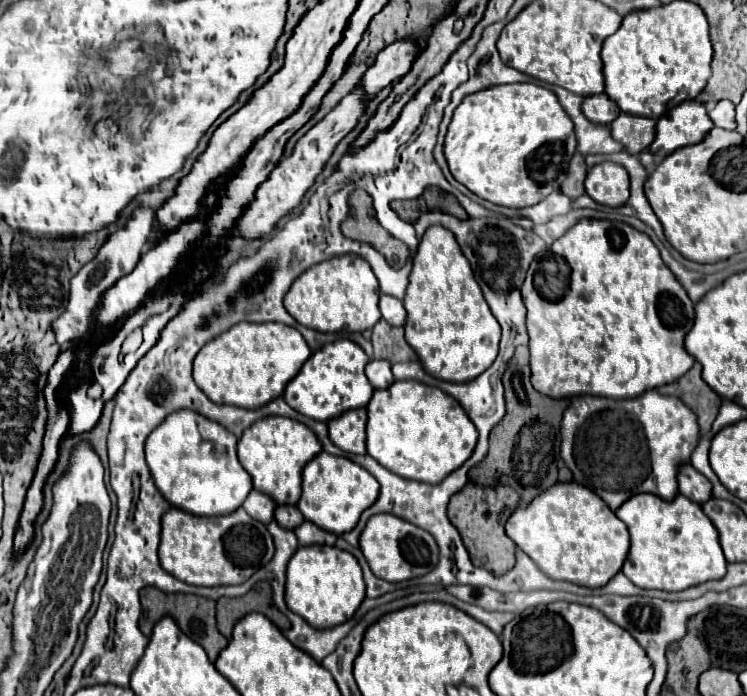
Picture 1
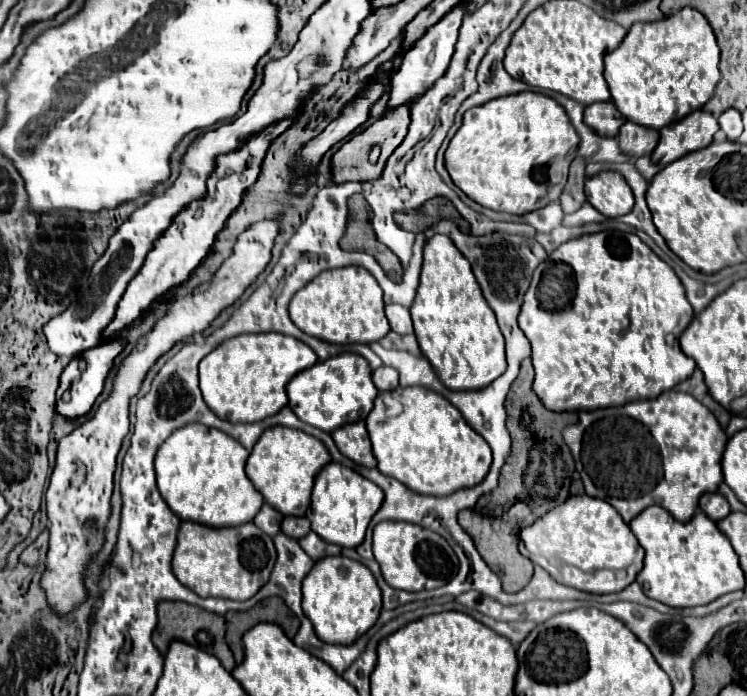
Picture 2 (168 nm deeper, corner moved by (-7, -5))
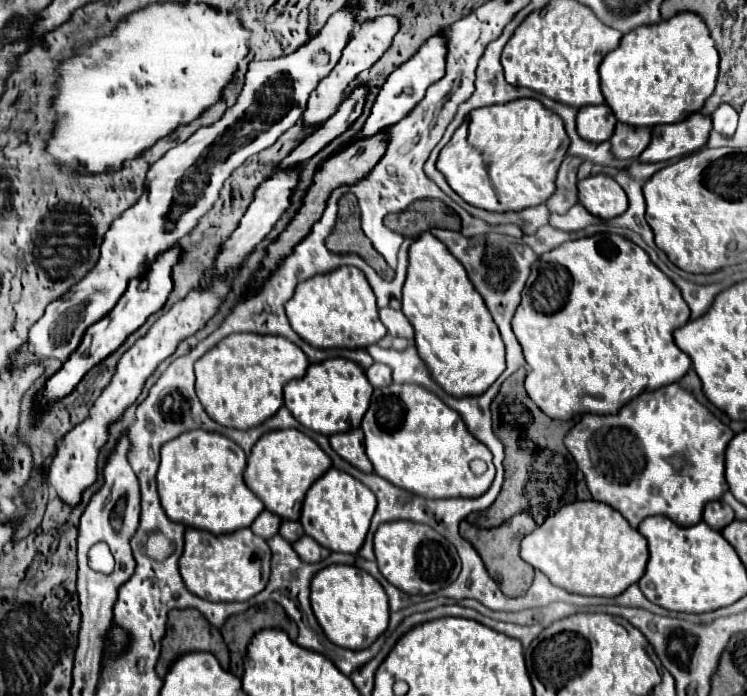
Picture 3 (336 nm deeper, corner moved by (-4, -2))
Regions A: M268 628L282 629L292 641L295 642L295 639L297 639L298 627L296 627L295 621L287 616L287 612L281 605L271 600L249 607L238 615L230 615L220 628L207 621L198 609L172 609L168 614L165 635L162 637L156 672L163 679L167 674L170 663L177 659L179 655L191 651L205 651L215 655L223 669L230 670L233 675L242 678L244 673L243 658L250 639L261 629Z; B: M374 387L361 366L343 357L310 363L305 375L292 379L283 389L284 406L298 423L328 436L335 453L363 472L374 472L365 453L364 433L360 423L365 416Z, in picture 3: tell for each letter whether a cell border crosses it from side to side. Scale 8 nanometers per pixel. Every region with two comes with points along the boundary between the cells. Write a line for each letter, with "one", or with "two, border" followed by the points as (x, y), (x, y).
A: two, border (220, 628), (220, 634), (229, 652), (230, 669)
B: two, border (359, 428), (351, 428), (328, 436)

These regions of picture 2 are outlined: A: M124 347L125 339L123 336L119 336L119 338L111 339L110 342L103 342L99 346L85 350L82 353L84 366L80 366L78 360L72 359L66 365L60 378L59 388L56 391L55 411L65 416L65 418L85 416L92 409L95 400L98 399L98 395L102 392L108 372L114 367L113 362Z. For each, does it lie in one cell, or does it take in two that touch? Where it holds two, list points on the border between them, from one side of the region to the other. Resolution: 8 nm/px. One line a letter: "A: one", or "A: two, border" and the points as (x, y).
A: one

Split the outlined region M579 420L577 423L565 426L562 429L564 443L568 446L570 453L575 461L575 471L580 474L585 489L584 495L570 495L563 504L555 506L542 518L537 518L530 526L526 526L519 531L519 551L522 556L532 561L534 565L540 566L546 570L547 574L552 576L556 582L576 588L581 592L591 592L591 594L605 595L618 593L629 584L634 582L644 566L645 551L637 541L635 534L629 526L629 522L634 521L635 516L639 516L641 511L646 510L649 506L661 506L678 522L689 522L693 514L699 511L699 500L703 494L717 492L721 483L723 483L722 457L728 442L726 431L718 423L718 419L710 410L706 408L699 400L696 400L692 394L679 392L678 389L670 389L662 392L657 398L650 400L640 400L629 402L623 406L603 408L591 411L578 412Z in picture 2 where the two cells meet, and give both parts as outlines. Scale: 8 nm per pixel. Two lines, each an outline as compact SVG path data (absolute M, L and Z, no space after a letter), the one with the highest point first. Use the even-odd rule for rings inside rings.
M670 389L657 398L623 406L578 412L577 423L562 429L564 443L575 461L585 493L605 500L627 523L649 506L661 506L678 522L689 522L699 511L703 494L717 492L723 483L722 457L728 442L726 431L710 410L692 394Z
M588 494L570 495L542 518L519 531L519 551L546 570L556 582L581 592L618 593L634 582L644 566L645 551L614 506Z

